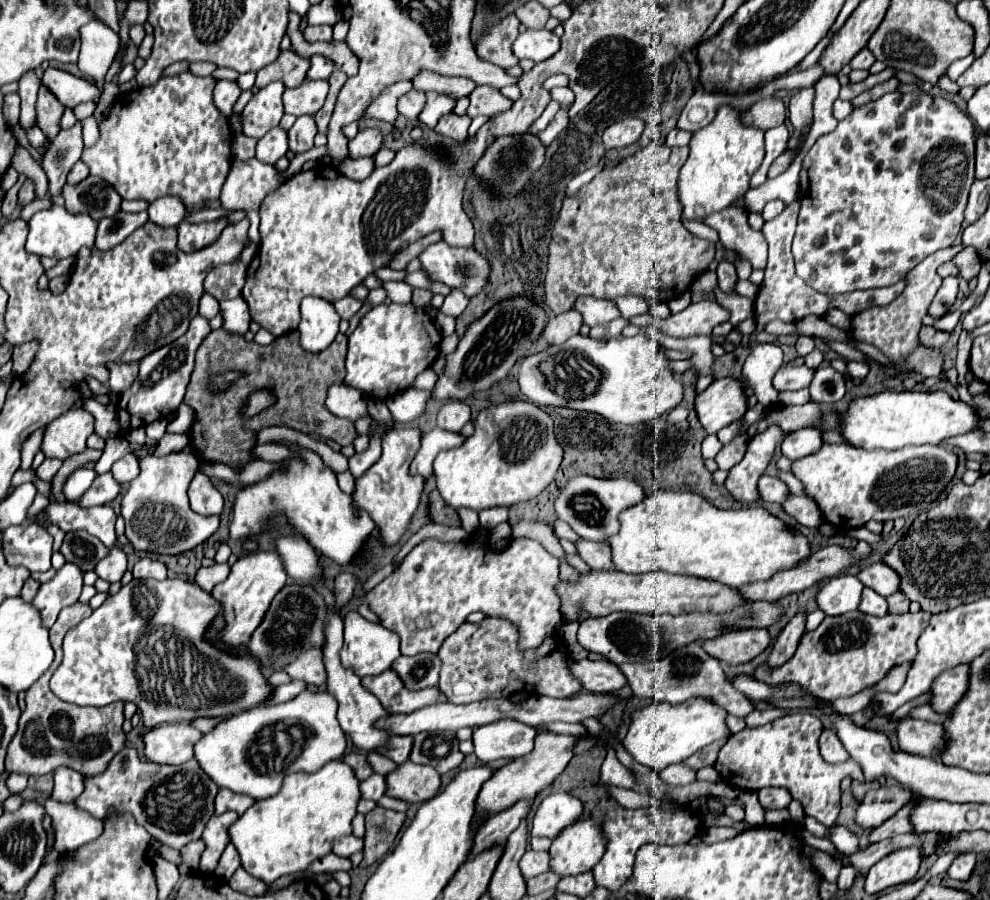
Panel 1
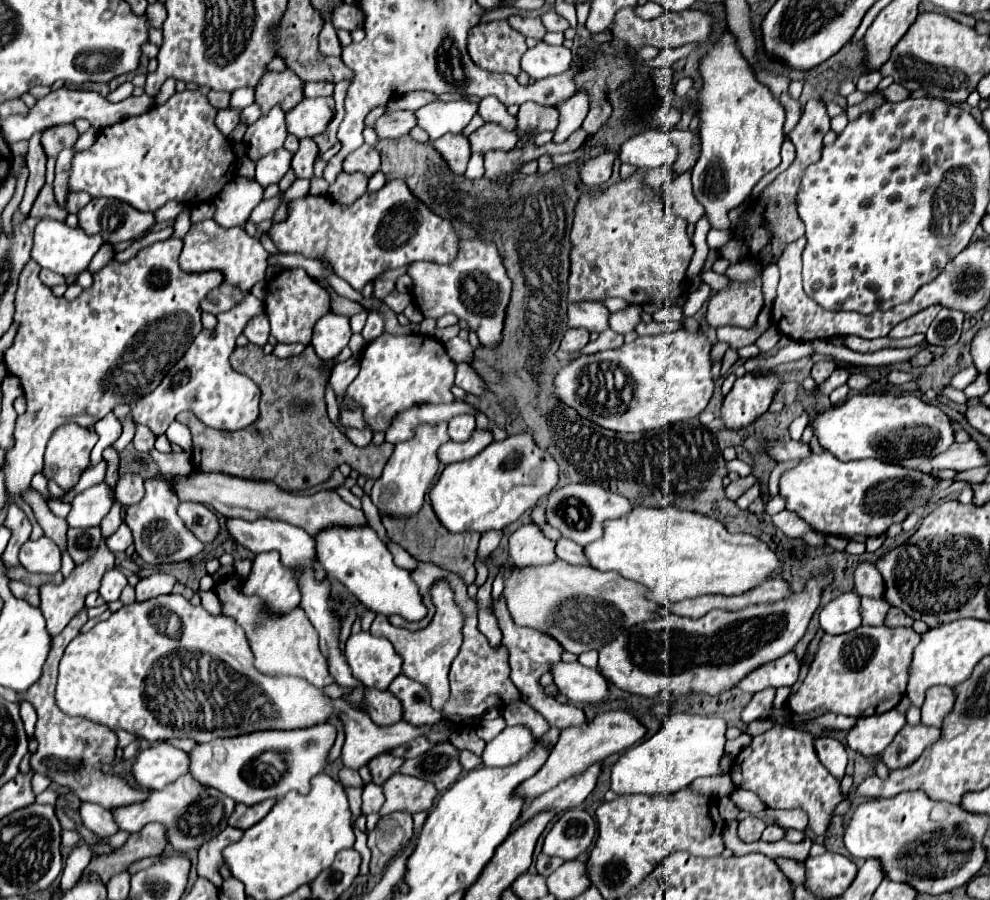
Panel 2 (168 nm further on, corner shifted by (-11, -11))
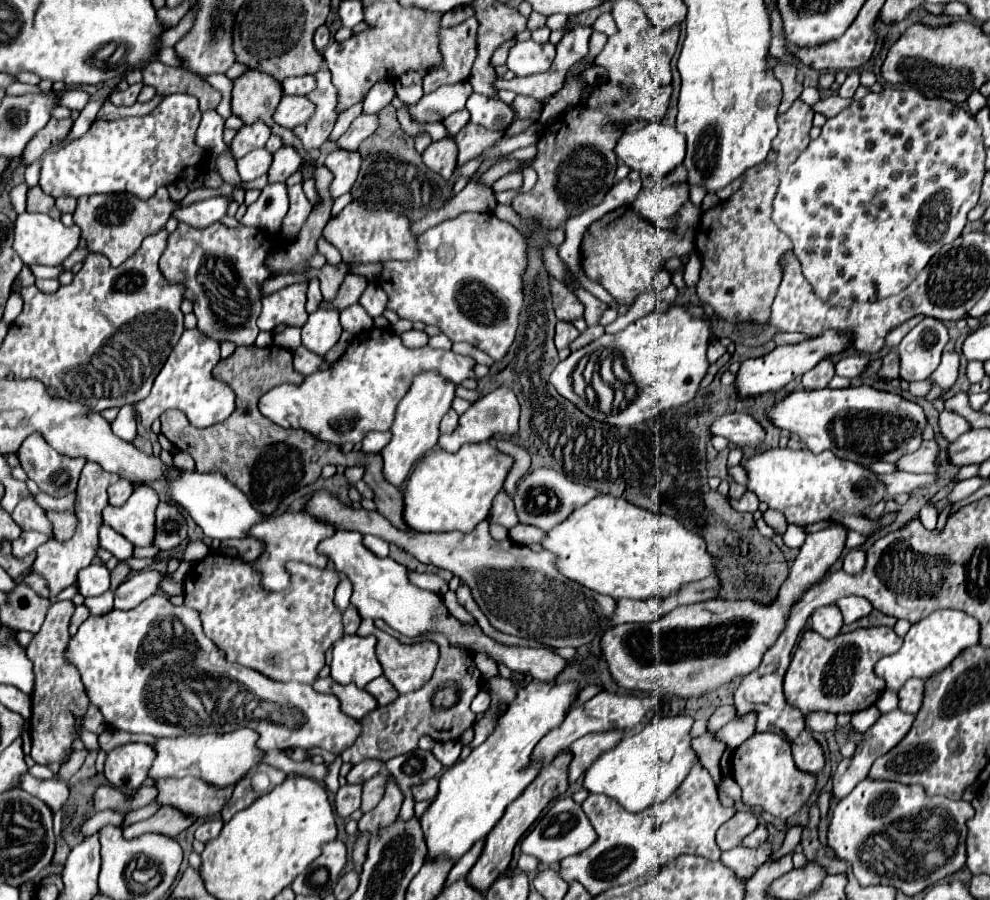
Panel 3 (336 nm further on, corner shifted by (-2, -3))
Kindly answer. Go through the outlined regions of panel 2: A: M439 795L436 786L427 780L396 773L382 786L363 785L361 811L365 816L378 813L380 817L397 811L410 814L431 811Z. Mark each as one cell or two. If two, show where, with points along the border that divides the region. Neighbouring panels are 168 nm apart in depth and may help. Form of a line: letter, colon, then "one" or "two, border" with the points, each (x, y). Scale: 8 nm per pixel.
A: two, border (382, 786), (383, 802), (377, 812)

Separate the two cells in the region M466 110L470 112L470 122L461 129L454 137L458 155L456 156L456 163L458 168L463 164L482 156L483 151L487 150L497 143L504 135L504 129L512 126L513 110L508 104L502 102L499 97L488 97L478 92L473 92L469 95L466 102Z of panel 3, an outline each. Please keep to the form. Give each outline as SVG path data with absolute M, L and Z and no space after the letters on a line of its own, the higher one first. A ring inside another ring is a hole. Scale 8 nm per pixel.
M473 92L466 102L466 110L470 112L470 121L491 131L512 126L513 110L499 97L488 97Z
M473 121L468 122L454 137L458 149L456 156L458 168L470 160L482 156L483 151L497 143L503 135L503 130L491 131L480 127L480 124L475 124Z

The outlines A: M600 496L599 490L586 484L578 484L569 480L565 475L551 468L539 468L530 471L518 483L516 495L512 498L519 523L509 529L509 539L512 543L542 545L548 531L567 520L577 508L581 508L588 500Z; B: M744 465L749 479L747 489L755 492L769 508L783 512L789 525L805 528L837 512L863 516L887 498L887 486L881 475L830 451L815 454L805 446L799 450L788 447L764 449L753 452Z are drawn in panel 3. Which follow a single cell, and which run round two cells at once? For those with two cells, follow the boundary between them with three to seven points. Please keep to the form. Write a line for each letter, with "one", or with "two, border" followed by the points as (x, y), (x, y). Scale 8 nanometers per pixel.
A: two, border (519, 523), (532, 524), (547, 531)
B: one

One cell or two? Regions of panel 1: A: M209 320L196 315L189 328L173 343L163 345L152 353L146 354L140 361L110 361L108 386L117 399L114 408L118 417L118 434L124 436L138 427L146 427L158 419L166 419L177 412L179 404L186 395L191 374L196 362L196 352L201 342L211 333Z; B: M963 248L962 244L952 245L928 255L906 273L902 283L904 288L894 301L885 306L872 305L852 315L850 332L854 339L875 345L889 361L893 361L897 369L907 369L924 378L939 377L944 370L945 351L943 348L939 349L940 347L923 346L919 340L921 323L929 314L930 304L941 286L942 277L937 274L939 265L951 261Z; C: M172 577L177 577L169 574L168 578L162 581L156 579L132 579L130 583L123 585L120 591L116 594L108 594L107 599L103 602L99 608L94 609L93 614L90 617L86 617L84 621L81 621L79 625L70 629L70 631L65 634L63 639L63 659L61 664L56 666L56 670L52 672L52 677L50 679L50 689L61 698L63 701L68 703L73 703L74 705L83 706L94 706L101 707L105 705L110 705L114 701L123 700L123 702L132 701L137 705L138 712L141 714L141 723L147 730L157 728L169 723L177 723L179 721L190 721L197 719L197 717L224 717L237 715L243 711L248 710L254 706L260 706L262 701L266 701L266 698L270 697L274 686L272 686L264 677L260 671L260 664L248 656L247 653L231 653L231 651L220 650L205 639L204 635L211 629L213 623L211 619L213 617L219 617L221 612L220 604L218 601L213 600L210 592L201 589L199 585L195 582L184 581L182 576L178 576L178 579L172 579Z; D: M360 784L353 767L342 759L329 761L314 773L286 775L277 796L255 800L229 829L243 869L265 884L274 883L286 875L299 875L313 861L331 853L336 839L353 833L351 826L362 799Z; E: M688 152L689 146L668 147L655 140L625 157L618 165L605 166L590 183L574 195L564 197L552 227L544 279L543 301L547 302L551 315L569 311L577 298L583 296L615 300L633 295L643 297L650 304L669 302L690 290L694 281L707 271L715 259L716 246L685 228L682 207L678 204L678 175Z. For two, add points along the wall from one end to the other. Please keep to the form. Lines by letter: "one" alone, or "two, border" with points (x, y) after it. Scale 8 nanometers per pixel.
A: two, border (140, 361), (135, 379), (117, 397)
B: one
C: one
D: one
E: one

